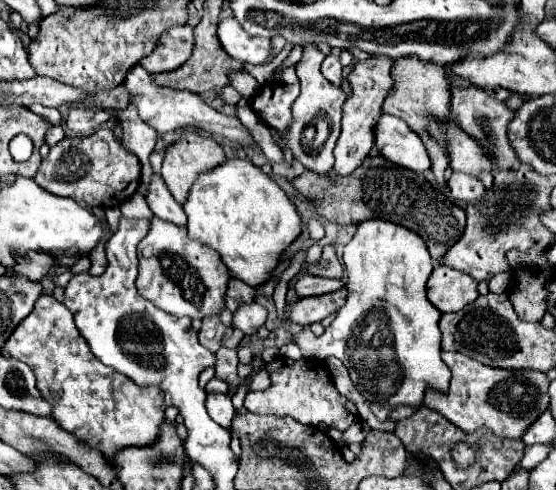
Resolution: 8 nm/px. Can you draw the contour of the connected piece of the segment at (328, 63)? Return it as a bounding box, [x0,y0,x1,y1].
[321,54,341,86]

